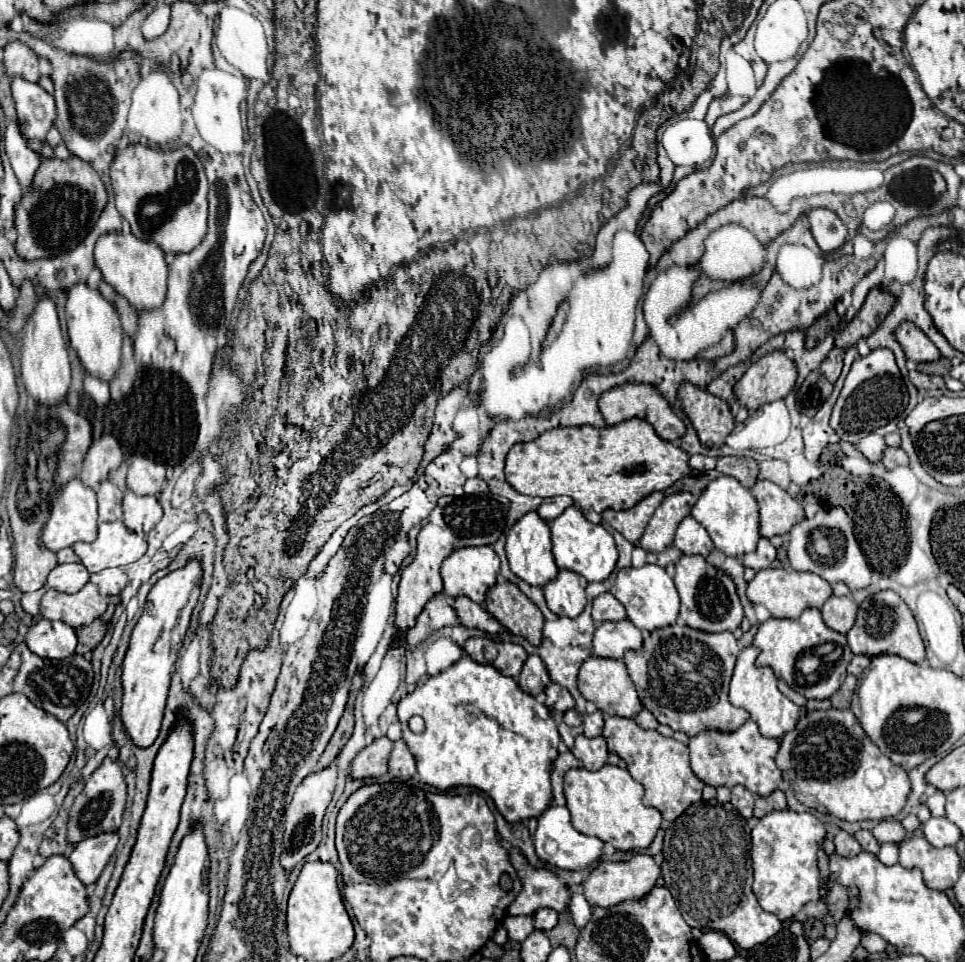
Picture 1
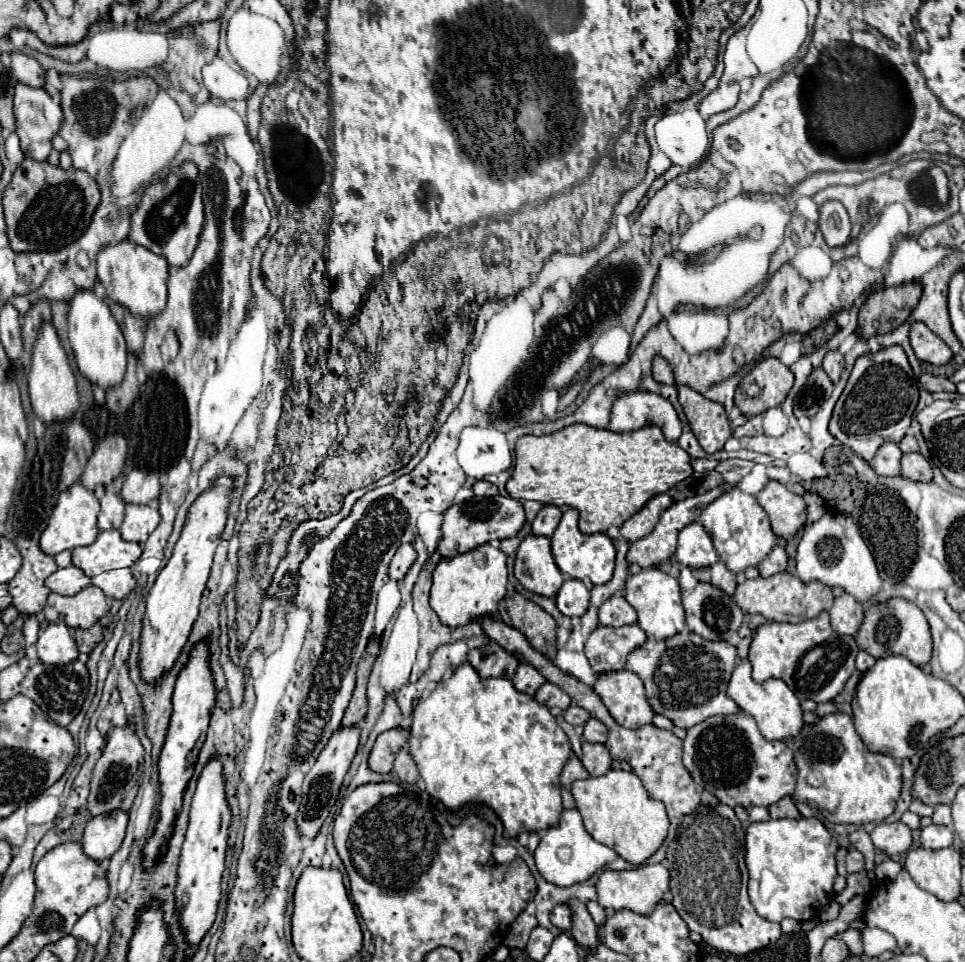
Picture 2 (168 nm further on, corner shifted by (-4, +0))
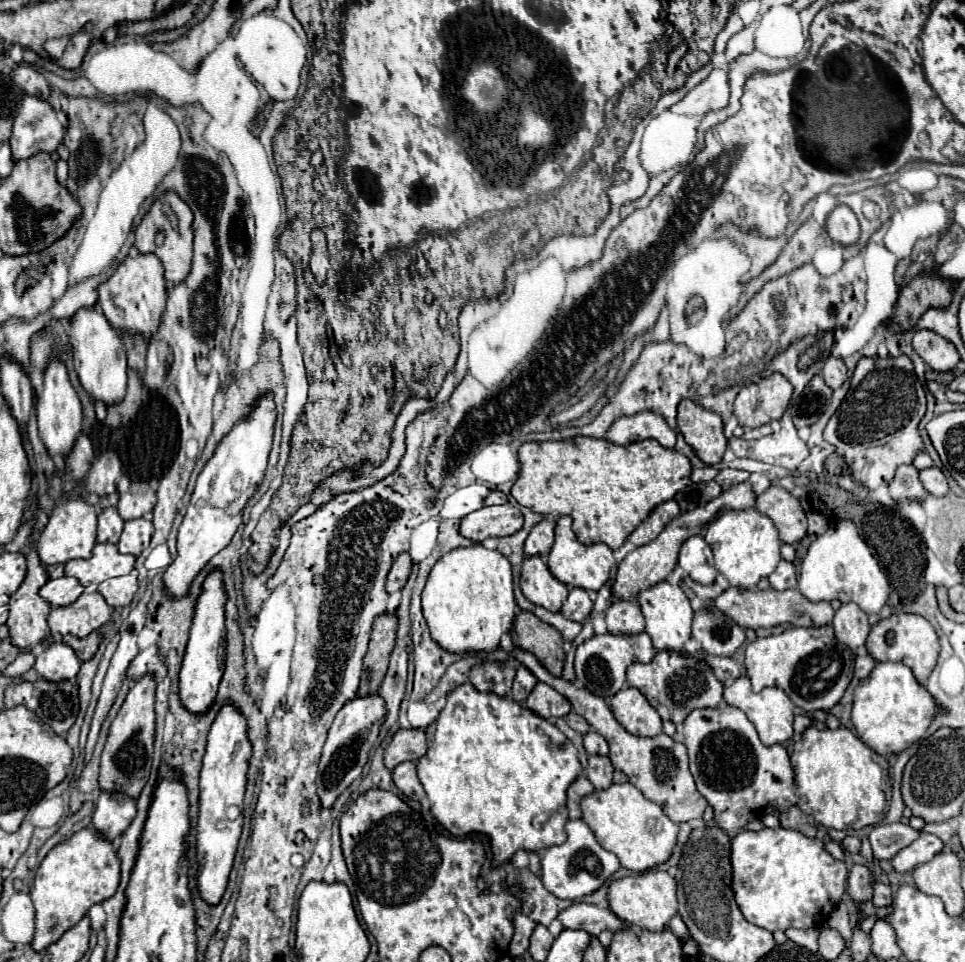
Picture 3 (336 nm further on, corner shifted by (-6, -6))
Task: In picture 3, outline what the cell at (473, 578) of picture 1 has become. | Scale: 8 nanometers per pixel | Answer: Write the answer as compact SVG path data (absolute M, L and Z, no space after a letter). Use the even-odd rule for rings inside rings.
M480 544L448 552L430 572L422 592L422 612L432 638L444 650L458 654L468 650L496 650L500 636L512 628L518 612L510 562L498 550L488 550Z

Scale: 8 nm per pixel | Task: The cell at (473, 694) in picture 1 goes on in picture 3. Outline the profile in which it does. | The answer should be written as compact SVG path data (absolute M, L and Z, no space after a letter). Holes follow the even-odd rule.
M466 682L448 694L446 706L440 710L436 722L426 728L426 742L428 752L418 760L418 778L428 794L434 818L454 836L470 832L488 834L492 840L494 866L508 862L520 848L538 852L566 840L566 790L582 766L574 744L546 718L508 696L482 694Z

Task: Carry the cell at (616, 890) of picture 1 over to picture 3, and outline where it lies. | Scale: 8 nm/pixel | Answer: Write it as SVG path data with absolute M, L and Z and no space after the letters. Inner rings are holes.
M648 870L648 872L636 874L636 876L612 880L610 888L608 888L608 904L610 904L610 910L618 918L622 918L642 930L660 932L668 926L670 918L678 912L676 880L662 870Z

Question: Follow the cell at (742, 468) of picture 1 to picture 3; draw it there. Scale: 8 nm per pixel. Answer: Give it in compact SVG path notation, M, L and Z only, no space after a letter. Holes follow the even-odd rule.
M722 468L714 480L716 480L724 490L728 490L728 488L740 484L740 482L746 482L748 478L750 478L750 472L732 470L732 468Z

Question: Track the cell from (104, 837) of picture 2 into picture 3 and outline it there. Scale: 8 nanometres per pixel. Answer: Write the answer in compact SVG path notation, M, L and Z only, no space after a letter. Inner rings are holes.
M102 792L92 816L92 828L106 840L124 834L136 816L136 802L120 792Z

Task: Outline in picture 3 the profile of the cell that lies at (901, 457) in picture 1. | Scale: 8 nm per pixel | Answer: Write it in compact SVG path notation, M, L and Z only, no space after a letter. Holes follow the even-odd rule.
M936 466L920 470L920 480L922 480L924 488L926 488L932 496L944 496L944 494L948 492L948 482L946 482L942 470L936 468Z

